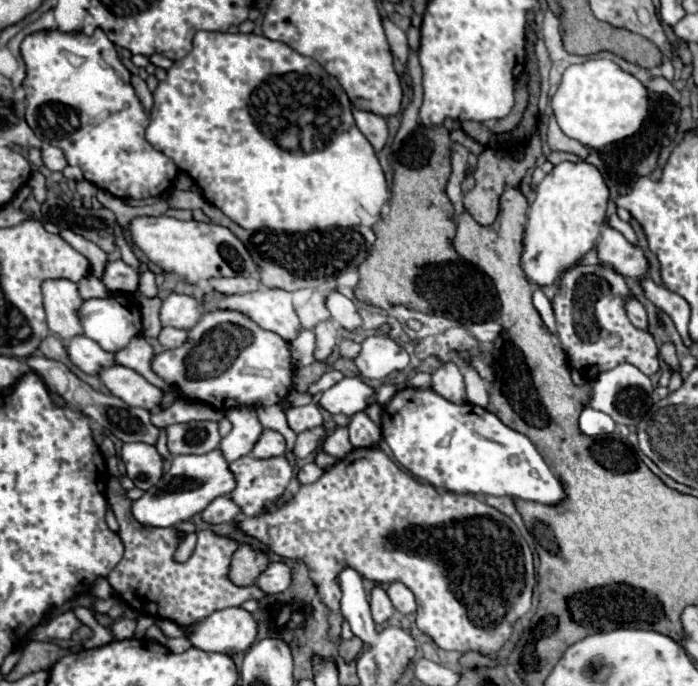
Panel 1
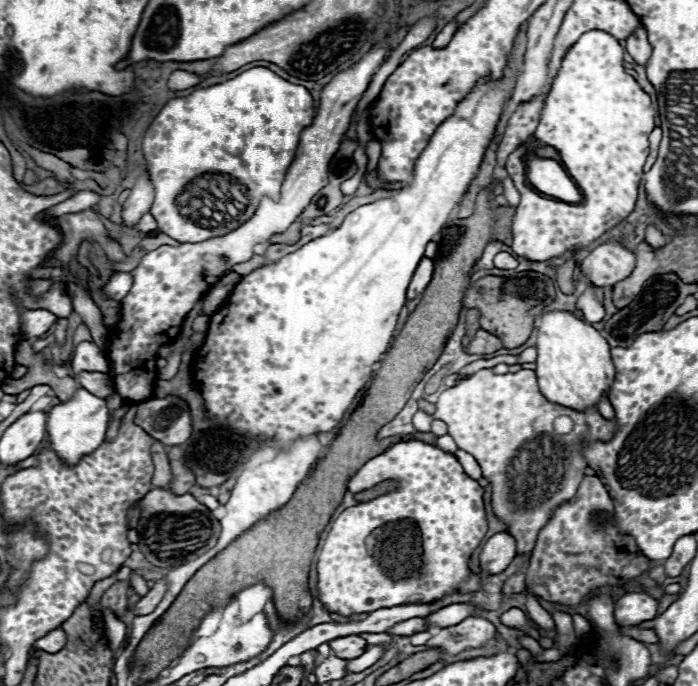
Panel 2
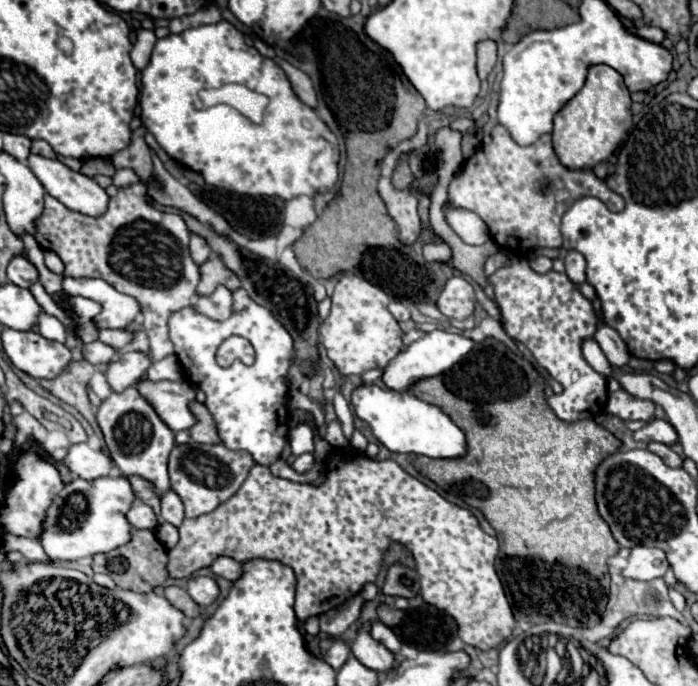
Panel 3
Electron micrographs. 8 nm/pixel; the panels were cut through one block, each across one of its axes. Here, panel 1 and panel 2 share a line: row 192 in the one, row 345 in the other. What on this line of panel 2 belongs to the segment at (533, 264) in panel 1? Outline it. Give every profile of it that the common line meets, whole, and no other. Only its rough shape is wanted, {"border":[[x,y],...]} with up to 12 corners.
{"border":[[566,310],[536,318],[540,392],[586,410],[614,380],[602,334]]}

